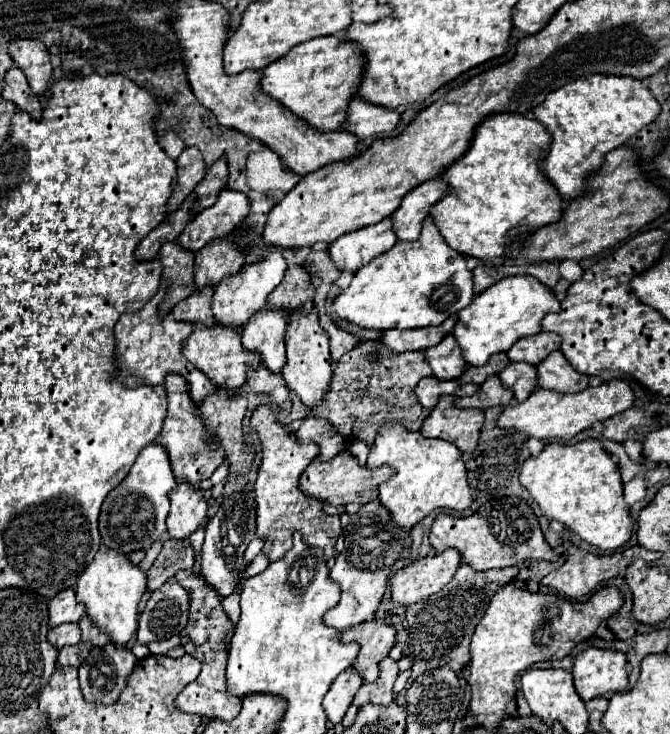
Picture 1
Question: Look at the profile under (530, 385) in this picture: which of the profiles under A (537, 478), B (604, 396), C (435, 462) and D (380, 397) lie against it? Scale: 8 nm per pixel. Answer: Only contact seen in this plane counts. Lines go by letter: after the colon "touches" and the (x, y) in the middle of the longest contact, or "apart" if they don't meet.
A: apart
B: touches (528, 397)
C: apart
D: apart

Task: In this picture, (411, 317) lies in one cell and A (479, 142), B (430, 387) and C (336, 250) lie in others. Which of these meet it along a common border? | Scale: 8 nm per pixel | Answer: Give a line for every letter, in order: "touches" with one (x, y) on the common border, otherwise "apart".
A: touches (444, 237)
B: apart
C: touches (377, 256)

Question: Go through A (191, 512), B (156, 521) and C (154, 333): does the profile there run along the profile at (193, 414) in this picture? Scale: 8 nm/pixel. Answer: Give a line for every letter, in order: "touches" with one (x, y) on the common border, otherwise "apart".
A: touches (187, 481)
B: touches (168, 458)
C: touches (187, 384)

